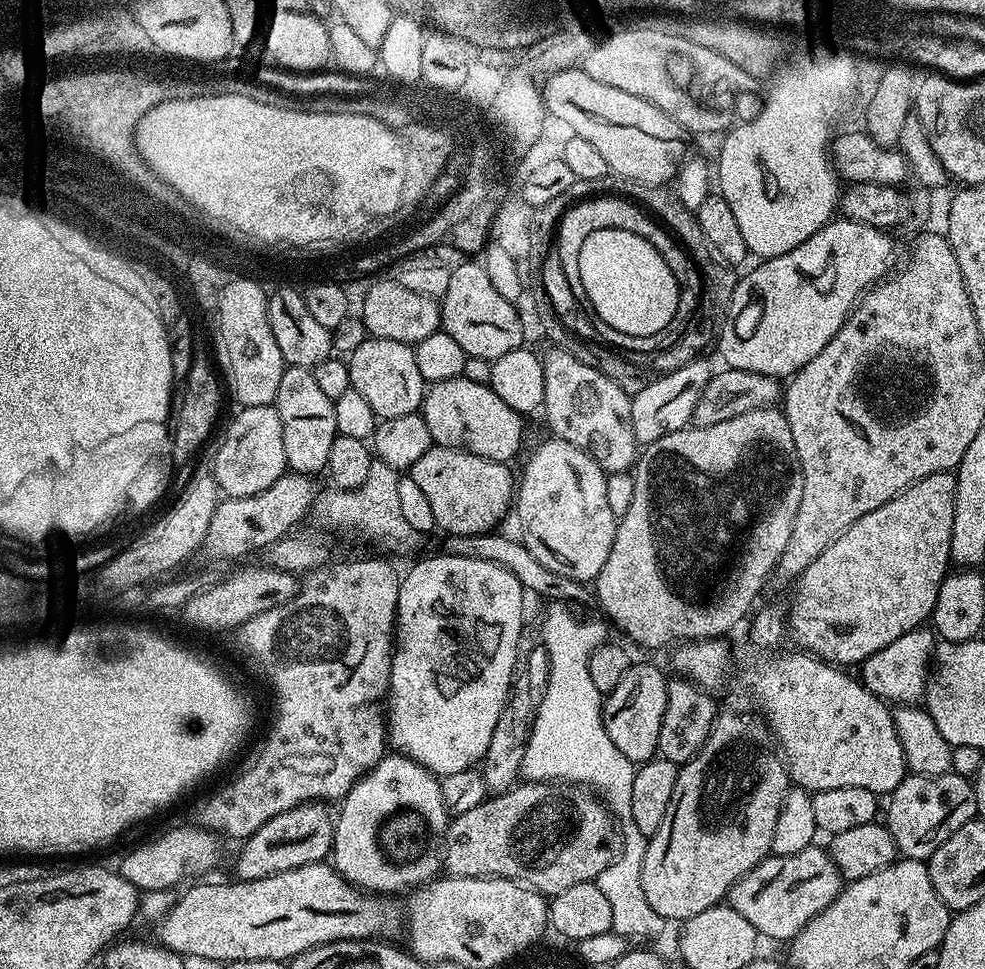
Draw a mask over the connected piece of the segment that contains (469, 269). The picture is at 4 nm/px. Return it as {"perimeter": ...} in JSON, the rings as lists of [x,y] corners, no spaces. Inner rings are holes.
{"perimeter":[[[483,263],[455,265],[439,306],[441,329],[450,334],[458,346],[462,346],[465,357],[473,356],[491,362],[525,343],[517,305],[498,294]]]}

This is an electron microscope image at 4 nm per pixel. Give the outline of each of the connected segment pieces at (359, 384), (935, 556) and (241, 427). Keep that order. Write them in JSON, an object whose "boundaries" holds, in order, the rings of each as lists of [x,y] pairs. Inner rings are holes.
{"boundaries":[[[[373,336],[363,340],[357,349],[350,352],[346,359],[350,370],[352,388],[366,398],[370,410],[380,420],[398,418],[402,414],[420,412],[424,403],[426,381],[418,371],[418,358],[413,345],[390,342],[390,338]]],[[[939,472],[902,490],[890,502],[862,514],[842,538],[838,538],[795,581],[792,605],[786,608],[786,628],[797,649],[837,666],[859,666],[870,654],[886,650],[902,634],[921,627],[931,617],[938,590],[950,571],[950,534],[954,530],[956,477]]],[[[271,404],[250,406],[240,408],[237,413],[216,452],[214,475],[219,491],[225,497],[246,498],[262,494],[274,486],[274,482],[289,471],[289,466],[286,462],[286,445],[282,443],[282,418],[278,418],[275,407]]]]}

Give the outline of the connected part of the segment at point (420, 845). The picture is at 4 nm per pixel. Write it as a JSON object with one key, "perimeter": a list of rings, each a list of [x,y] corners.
{"perimeter":[[[406,755],[381,757],[339,805],[330,853],[336,871],[369,894],[411,893],[437,879],[444,863],[444,835],[450,819],[440,785],[432,771]]]}

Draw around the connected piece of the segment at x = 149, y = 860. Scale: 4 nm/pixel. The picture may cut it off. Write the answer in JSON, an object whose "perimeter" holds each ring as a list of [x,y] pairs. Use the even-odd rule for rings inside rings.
{"perimeter":[[[172,828],[161,834],[157,840],[149,844],[140,844],[133,852],[124,856],[124,861],[118,865],[118,871],[126,882],[130,882],[138,890],[153,892],[154,890],[172,890],[183,882],[187,876],[200,878],[203,872],[216,868],[220,864],[221,837],[207,830],[191,832],[188,828]]]}

